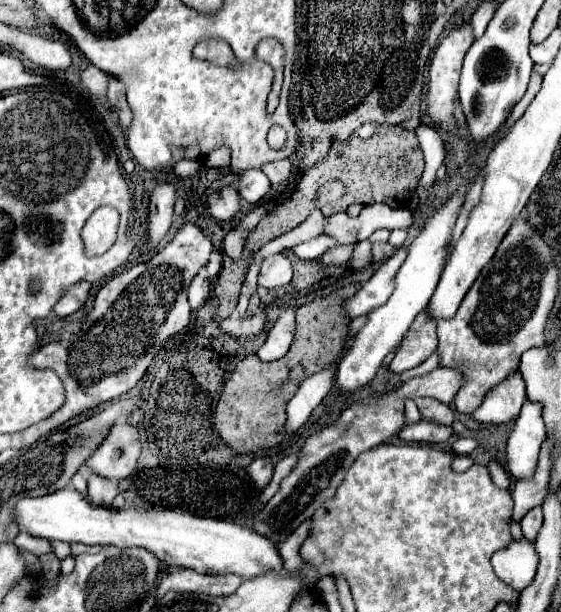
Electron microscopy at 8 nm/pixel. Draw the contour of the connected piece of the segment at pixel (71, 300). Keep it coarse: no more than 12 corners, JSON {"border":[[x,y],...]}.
{"border":[[90,283],[70,285],[54,305],[58,317],[84,305]]}

